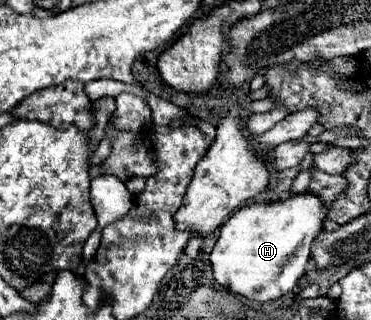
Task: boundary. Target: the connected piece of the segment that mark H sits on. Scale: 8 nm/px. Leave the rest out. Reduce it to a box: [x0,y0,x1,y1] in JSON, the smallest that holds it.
[211,194,327,302]

